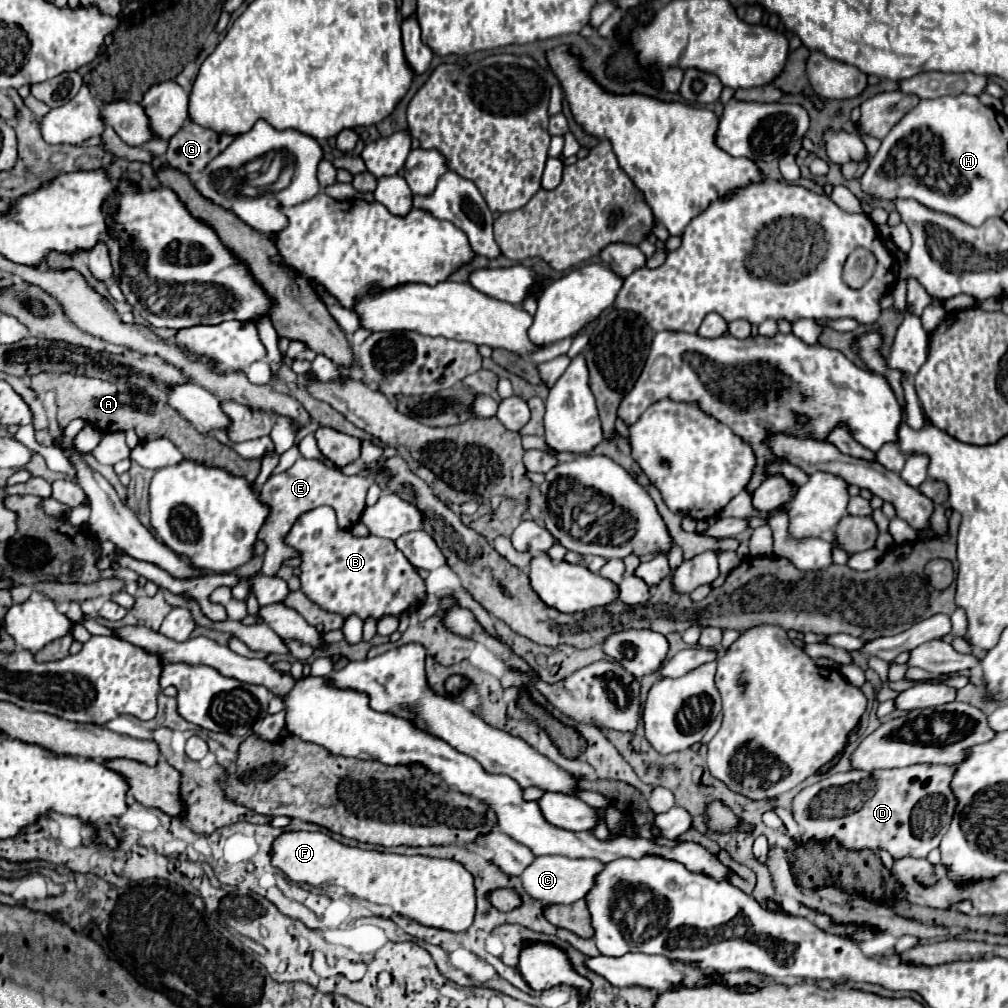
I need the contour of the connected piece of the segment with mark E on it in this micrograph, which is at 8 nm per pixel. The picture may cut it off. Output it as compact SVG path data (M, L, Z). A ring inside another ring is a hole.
M296 461L288 471L270 475L258 495L258 499L262 499L266 507L270 507L270 519L266 519L266 527L262 527L262 531L258 533L258 537L268 545L268 551L264 553L262 573L274 577L284 559L298 555L292 547L282 541L282 537L290 531L290 527L302 513L320 505L330 505L336 511L338 525L342 529L350 529L352 525L356 525L362 509L366 507L364 501L370 485L370 480L361 475L345 475L337 469L322 465L320 461Z

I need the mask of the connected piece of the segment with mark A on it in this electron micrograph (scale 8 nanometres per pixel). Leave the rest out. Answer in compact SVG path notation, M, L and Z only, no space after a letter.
M38 373L30 377L30 387L38 393L56 391L60 427L66 427L72 419L84 419L96 425L98 429L102 429L104 433L134 429L140 441L166 437L184 453L186 459L196 463L206 463L208 467L222 467L224 471L230 471L230 475L242 475L244 479L254 481L260 473L260 459L244 459L232 447L220 443L218 439L198 433L194 425L186 421L176 409L172 409L164 399L140 393L138 387L130 387L126 383L102 381L86 375L74 375L74 373Z

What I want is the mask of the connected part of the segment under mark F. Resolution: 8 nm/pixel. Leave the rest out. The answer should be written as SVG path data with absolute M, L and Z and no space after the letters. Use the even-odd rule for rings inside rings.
M286 831L274 839L272 865L296 883L308 883L312 887L320 887L324 883L344 887L350 895L378 905L388 905L396 913L402 913L426 927L466 931L474 921L474 877L460 863L450 859L380 853L342 845L320 831Z

